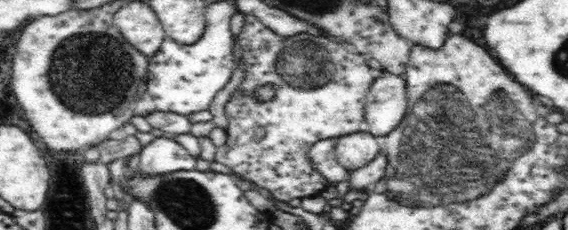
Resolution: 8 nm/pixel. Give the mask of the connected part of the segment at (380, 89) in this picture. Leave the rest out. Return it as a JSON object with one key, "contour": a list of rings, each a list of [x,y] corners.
{"contour":[[[383,70],[376,72],[373,87],[366,95],[365,121],[367,131],[382,140],[395,130],[408,109],[406,81]]]}

